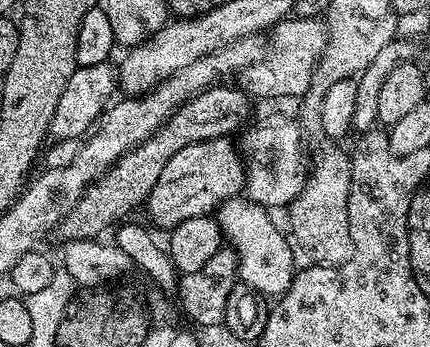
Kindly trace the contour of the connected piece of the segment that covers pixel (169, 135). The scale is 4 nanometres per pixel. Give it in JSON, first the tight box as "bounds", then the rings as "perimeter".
{"bounds":[57,84,252,242],"perimeter":[[[227,84],[213,85],[209,89],[203,90],[197,96],[190,98],[181,108],[177,108],[175,115],[153,137],[145,140],[141,145],[135,147],[134,150],[129,150],[126,154],[119,157],[114,166],[110,166],[102,178],[98,178],[92,186],[88,186],[78,204],[59,223],[57,234],[60,234],[63,240],[67,242],[86,242],[98,239],[103,236],[107,229],[110,231],[112,228],[118,227],[124,220],[130,219],[132,217],[130,214],[138,206],[142,207],[146,203],[147,198],[153,192],[153,184],[157,184],[158,178],[161,177],[161,171],[164,170],[165,164],[169,164],[170,158],[176,152],[181,152],[181,148],[197,144],[198,142],[208,142],[214,138],[225,138],[234,135],[234,130],[236,132],[242,131],[249,122],[247,117],[251,114],[252,99],[246,92],[240,90],[238,85],[223,85]]]}

